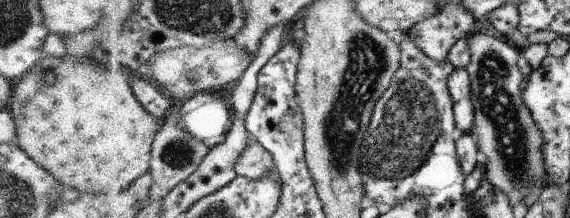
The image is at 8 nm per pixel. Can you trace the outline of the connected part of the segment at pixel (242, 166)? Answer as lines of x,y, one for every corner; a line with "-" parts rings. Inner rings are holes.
252,139
248,151
240,158
236,169
239,176
263,180
263,177
278,170
278,166
274,154
257,139

